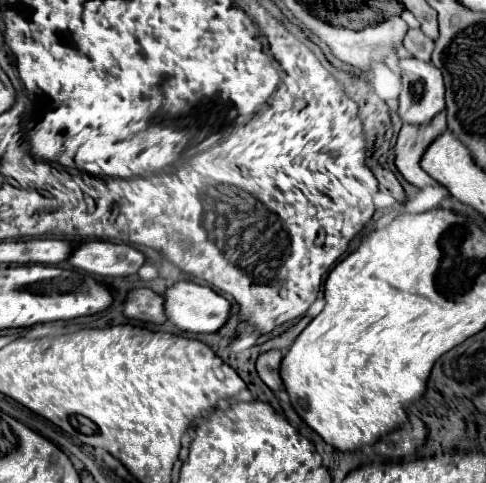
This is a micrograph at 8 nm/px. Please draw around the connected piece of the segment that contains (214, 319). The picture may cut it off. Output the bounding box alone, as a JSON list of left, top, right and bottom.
[165,282,231,334]

